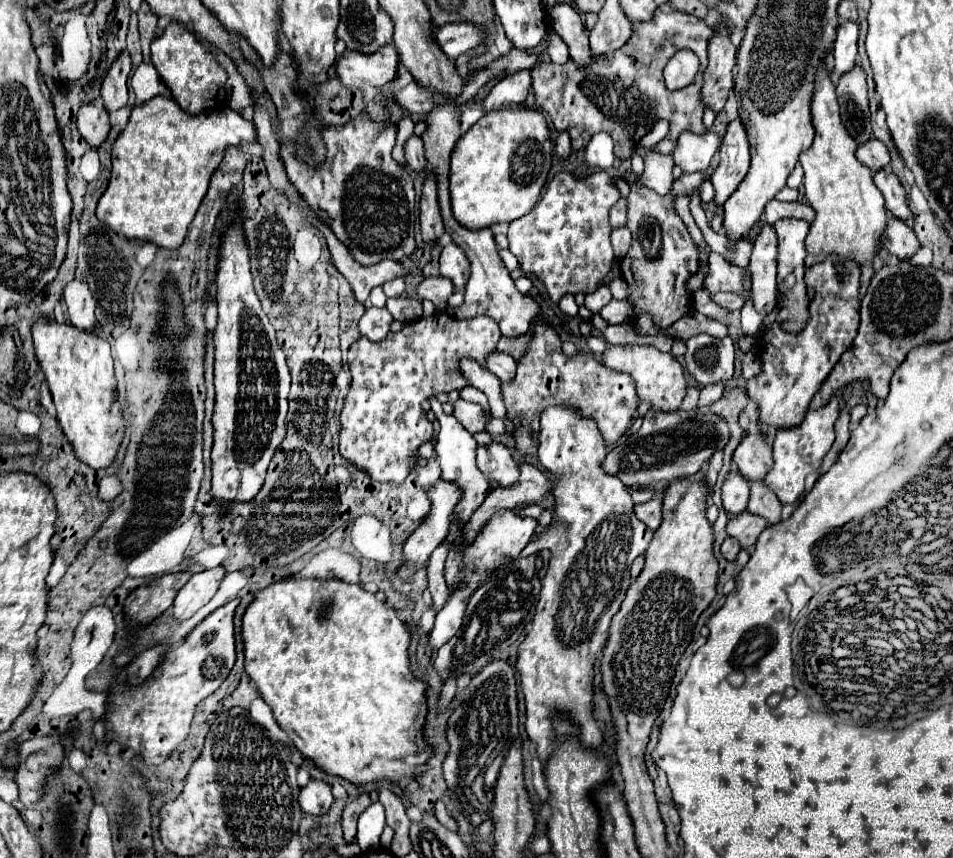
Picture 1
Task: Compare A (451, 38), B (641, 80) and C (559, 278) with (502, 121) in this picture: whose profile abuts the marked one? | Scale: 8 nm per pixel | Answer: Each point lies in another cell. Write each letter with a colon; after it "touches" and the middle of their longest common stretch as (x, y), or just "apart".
A: apart
B: touches (544, 114)
C: touches (533, 207)

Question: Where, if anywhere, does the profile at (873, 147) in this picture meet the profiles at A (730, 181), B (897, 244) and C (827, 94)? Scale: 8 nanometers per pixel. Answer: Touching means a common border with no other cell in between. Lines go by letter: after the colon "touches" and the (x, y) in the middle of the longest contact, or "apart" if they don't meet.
A: apart
B: apart
C: touches (861, 161)

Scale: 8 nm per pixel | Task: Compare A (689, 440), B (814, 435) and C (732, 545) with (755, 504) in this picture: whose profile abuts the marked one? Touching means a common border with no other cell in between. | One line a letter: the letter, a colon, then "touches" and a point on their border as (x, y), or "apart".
A: apart
B: touches (772, 491)
C: apart

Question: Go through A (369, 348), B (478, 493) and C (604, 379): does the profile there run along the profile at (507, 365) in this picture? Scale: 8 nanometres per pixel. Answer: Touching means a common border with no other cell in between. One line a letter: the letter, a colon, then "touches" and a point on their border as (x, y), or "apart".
A: touches (487, 355)
B: apart
C: touches (514, 374)

